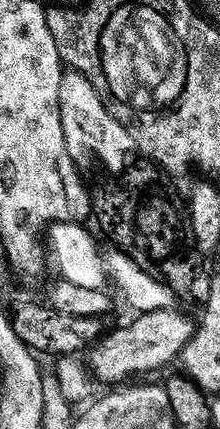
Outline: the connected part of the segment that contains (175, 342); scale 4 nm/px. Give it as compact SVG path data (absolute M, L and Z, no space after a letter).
M174 308L138 313L126 326L121 326L118 330L110 329L102 334L87 350L87 366L92 377L98 383L101 381L119 384L131 374L139 374L143 370L157 370L160 366L167 365L172 358L174 361L193 337L195 329L194 319L192 322L187 315L180 314L179 311L180 309Z

